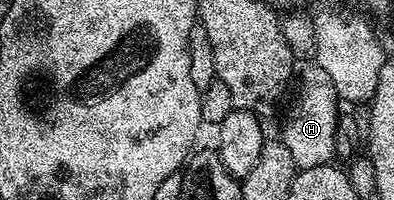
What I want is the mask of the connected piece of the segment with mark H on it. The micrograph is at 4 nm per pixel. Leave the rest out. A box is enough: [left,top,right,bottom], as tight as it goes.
[280,66,338,169]

